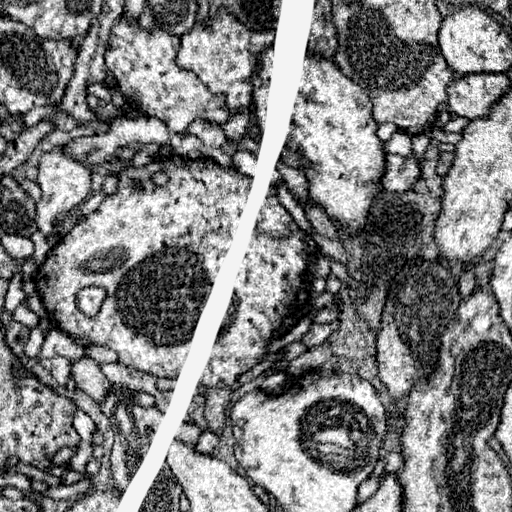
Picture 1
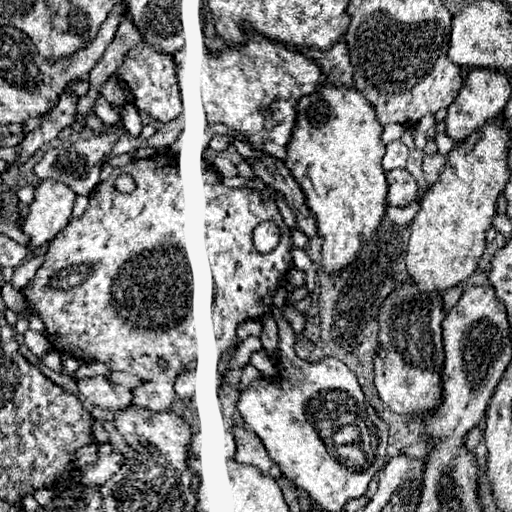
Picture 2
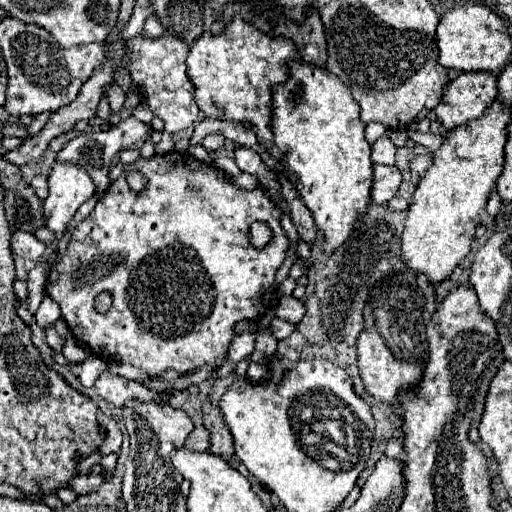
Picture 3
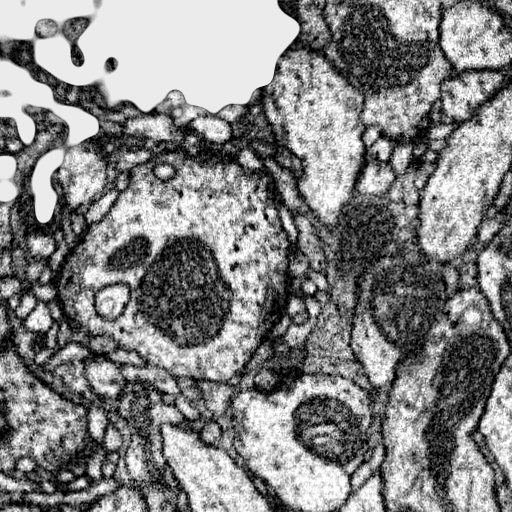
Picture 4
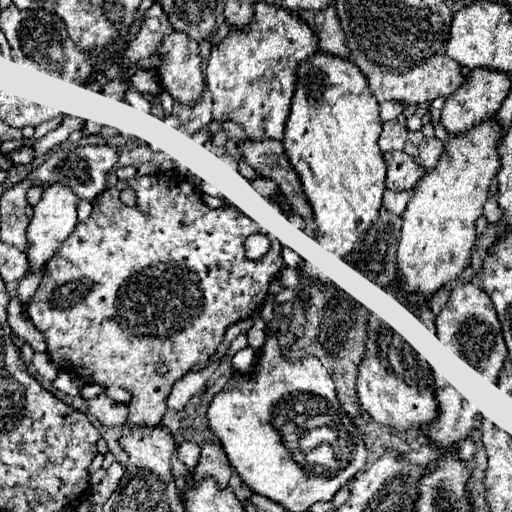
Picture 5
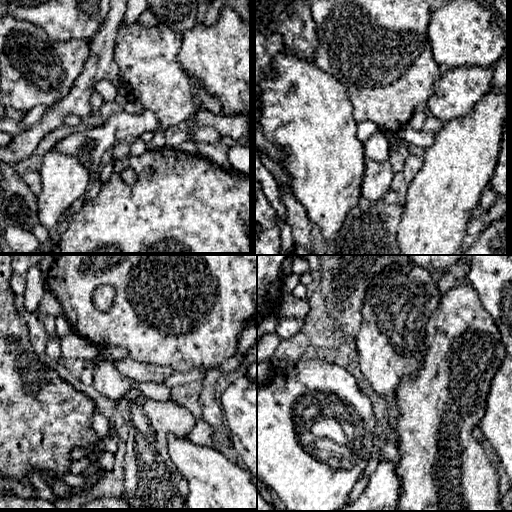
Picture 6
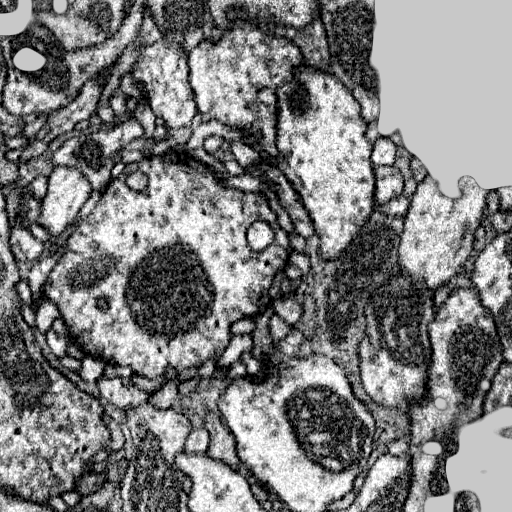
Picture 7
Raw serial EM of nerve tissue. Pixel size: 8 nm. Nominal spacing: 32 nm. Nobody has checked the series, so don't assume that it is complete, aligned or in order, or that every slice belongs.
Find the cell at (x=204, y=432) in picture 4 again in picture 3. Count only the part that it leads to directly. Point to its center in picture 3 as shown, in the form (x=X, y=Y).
(x=199, y=441)

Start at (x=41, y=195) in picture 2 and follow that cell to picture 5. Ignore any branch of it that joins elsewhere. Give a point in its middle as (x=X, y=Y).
(x=54, y=219)

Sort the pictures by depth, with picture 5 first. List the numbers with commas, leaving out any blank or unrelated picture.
5, 2, 7, 3, 6, 1, 4

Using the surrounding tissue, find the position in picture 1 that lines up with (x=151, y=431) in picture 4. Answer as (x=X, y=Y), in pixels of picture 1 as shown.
(x=134, y=432)

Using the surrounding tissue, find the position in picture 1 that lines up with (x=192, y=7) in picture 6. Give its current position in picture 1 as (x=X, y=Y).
(x=190, y=13)

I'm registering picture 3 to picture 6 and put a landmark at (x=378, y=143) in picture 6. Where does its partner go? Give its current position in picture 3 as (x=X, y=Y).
(x=385, y=145)

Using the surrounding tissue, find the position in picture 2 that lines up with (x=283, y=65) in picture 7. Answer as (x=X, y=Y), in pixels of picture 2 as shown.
(x=301, y=79)

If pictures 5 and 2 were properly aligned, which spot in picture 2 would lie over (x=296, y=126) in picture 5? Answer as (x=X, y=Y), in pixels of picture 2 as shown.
(x=298, y=149)

